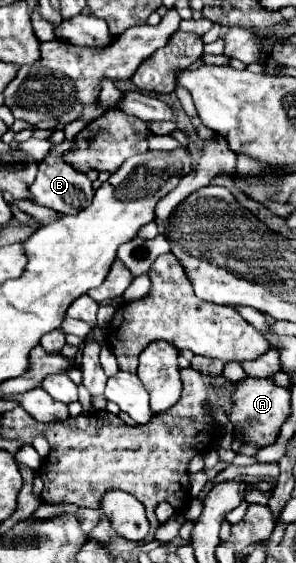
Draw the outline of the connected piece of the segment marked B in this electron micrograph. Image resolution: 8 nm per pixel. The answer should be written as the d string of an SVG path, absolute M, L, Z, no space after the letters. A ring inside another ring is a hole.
M39 163L37 179L29 185L29 193L37 205L49 207L61 215L77 215L81 209L89 207L93 199L93 187L87 175L67 163Z

